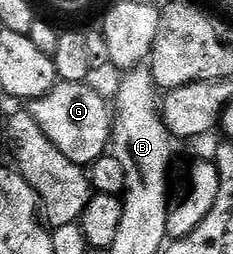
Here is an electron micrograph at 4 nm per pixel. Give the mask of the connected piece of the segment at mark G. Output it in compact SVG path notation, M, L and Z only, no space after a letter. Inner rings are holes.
M57 82L50 93L31 100L26 110L38 121L38 129L70 157L70 161L81 165L90 165L98 161L109 150L112 142L112 125L114 111L108 103L92 88L91 82L61 83Z

